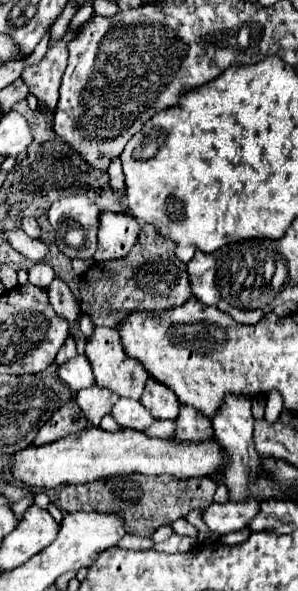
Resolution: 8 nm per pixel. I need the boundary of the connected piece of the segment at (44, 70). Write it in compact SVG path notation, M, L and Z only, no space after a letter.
M70 30L66 32L64 38L56 40L54 44L48 46L46 56L32 66L24 66L20 78L24 80L24 84L30 88L30 92L38 98L38 104L50 110L56 110L56 102L58 102L58 88L60 88L60 80L62 74L66 70L66 62L68 62L68 42L76 36L78 30Z

